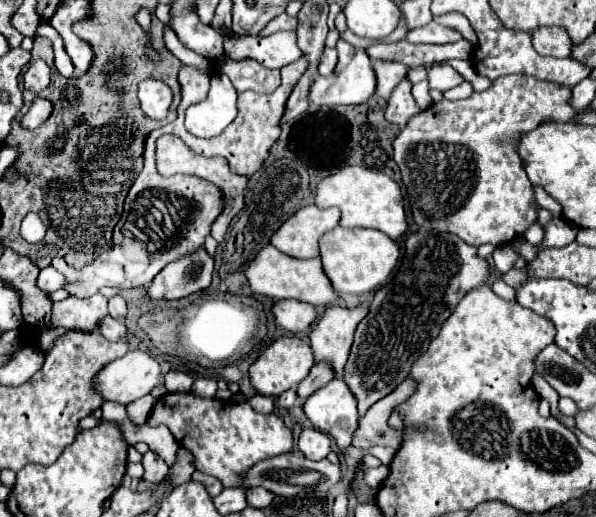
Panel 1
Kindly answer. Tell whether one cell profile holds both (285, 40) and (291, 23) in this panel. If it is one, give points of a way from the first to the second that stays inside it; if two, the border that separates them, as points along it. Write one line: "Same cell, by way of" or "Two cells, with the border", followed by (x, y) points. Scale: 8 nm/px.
Two cells, with the border (259, 36), (268, 36), (280, 31), (295, 32)

